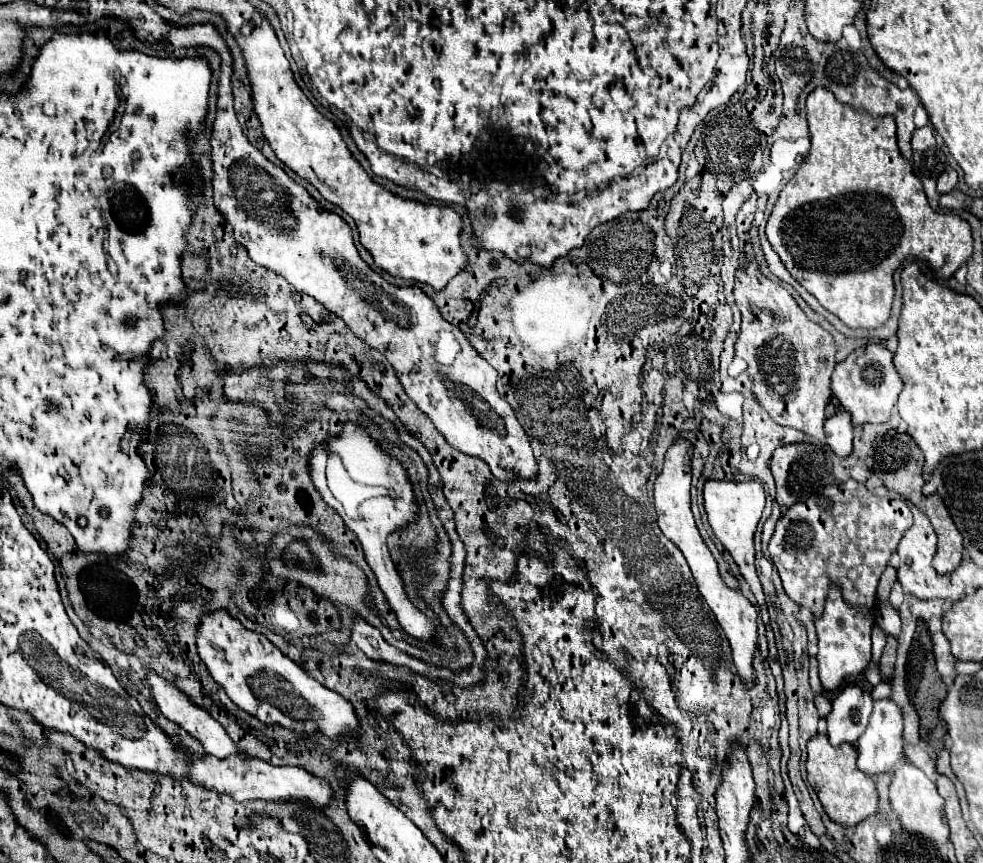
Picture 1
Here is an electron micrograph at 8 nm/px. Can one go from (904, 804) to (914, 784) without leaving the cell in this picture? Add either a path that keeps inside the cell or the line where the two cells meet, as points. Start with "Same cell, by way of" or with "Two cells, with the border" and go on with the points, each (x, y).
Same cell, by way of (904, 794)

